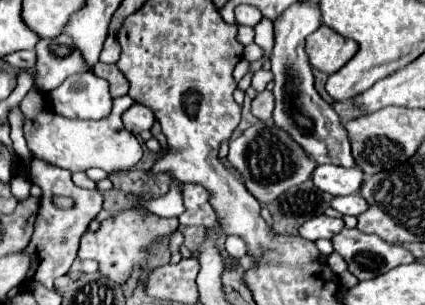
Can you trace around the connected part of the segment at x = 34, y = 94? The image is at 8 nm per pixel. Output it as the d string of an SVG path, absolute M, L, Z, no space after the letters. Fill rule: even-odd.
M33 88L19 104L21 112L25 114L25 140L35 158L47 160L59 168L65 168L69 172L77 172L77 168L101 168L107 174L129 170L141 160L141 144L137 138L123 128L121 112L125 112L133 100L129 96L121 96L113 100L113 110L109 118L105 120L71 120L57 116L53 110L49 110L45 94L41 94L37 88Z

